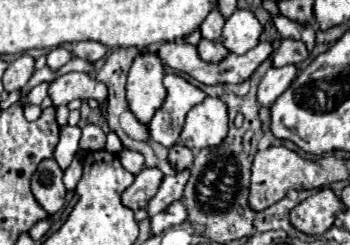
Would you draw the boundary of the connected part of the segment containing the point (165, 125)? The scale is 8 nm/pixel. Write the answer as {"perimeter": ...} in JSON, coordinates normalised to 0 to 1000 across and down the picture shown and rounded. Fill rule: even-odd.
{"perimeter":[[[474,306],[469,355],[480,388],[463,437],[440,461],[434,494],[423,502],[423,551],[446,584],[469,600],[491,600],[514,567],[531,461],[554,429],[571,429],[589,388],[583,371],[571,371],[514,306]]]}

